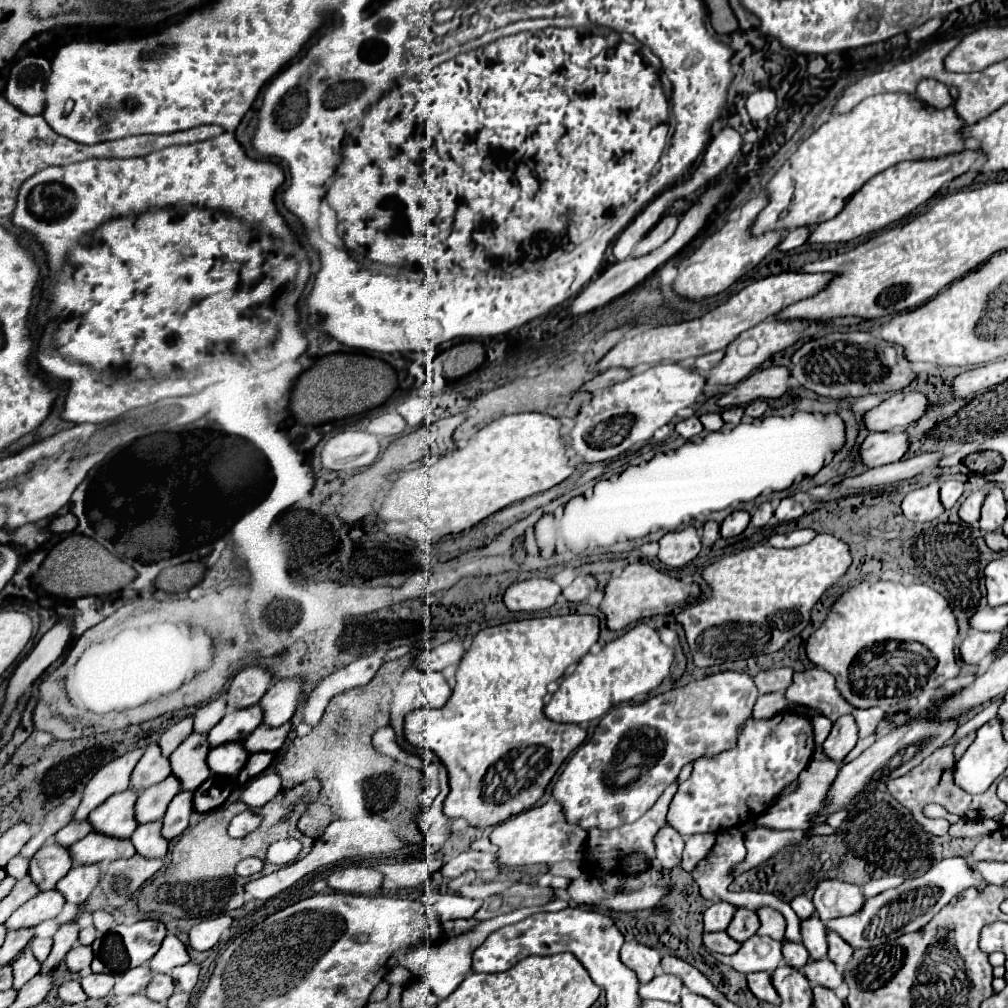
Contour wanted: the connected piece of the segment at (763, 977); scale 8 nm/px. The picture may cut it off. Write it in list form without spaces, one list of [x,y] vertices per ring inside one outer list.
[[[755,972],[747,976],[747,984],[749,990],[763,1002],[771,1002],[771,1004],[779,1004],[779,996],[771,984],[771,974],[769,972]]]

